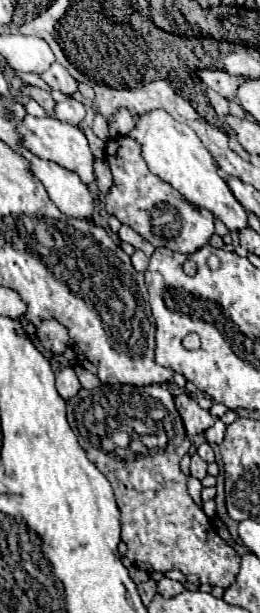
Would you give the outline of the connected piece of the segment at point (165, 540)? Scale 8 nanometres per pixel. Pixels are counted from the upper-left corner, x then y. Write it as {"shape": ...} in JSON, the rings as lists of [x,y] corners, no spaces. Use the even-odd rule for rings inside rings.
{"shape":[[[104,384],[104,386],[98,386],[98,388],[92,388],[92,390],[80,390],[72,400],[68,400],[68,422],[70,422],[70,426],[72,426],[72,430],[74,430],[74,434],[78,436],[78,442],[80,442],[80,446],[84,448],[84,452],[88,454],[88,460],[110,480],[110,484],[112,484],[112,490],[114,490],[114,494],[116,494],[116,502],[118,502],[118,508],[120,508],[120,512],[122,512],[122,540],[126,542],[126,546],[128,546],[128,552],[126,552],[126,556],[132,560],[132,564],[134,566],[138,566],[140,570],[146,570],[146,572],[168,572],[168,570],[180,570],[184,576],[186,576],[186,580],[188,582],[192,582],[192,584],[196,584],[196,586],[200,586],[200,584],[210,584],[210,586],[220,586],[220,588],[228,588],[234,580],[236,580],[236,574],[238,574],[238,566],[240,566],[240,556],[234,552],[234,548],[232,546],[228,546],[220,536],[218,536],[218,532],[216,532],[216,528],[214,528],[214,524],[210,522],[210,518],[204,514],[204,510],[202,510],[202,506],[200,504],[196,504],[192,498],[190,498],[190,494],[188,494],[188,490],[186,490],[186,476],[182,474],[182,470],[180,470],[180,458],[184,456],[184,454],[188,454],[188,448],[192,446],[192,442],[188,440],[188,436],[186,436],[186,430],[184,430],[184,424],[182,424],[182,418],[180,418],[180,414],[176,412],[176,406],[174,406],[174,396],[166,390],[166,388],[162,388],[162,386],[128,386],[128,384],[116,384],[116,386],[108,386],[108,384]]]}

